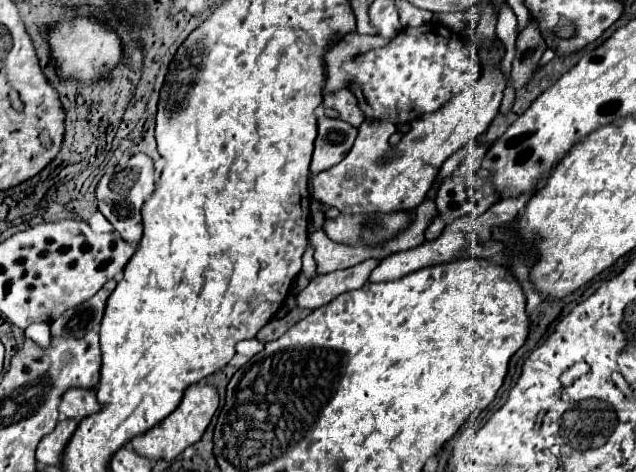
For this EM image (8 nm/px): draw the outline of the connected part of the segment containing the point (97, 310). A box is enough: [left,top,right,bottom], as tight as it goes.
[52,281,116,337]

